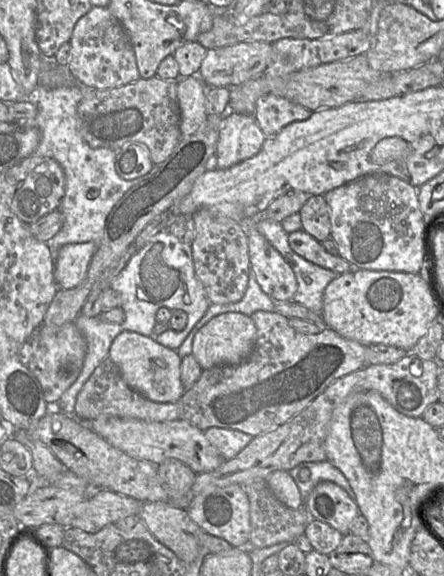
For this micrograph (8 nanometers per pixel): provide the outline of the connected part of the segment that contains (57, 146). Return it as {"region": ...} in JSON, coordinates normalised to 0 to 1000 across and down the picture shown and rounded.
{"region":[[[171,142],[126,153],[86,148],[74,170],[86,189],[81,203],[70,210],[38,210],[74,217],[90,229],[90,247],[72,269],[126,278],[142,292],[146,302],[146,337],[131,361],[142,373],[142,391],[133,403],[104,422],[110,424],[110,431],[119,436],[119,457],[131,432],[149,424],[200,418],[221,424],[232,410],[239,380],[257,356],[291,328],[315,318],[315,309],[282,313],[264,302],[259,293],[261,264],[257,260],[234,255],[209,257],[180,233],[173,184],[191,161],[191,155],[198,153],[189,153]]]}

